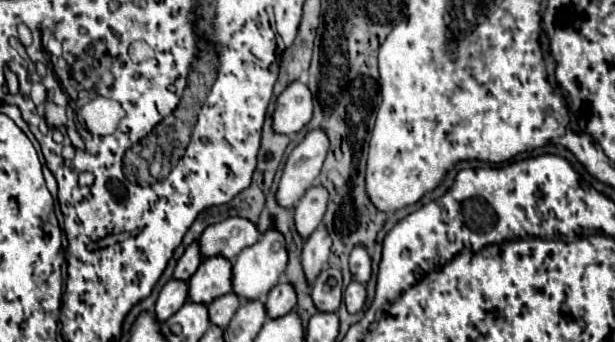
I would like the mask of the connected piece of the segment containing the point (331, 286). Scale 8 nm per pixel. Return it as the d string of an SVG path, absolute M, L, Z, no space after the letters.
M328 266L312 284L312 300L322 312L336 312L342 304L342 274Z

